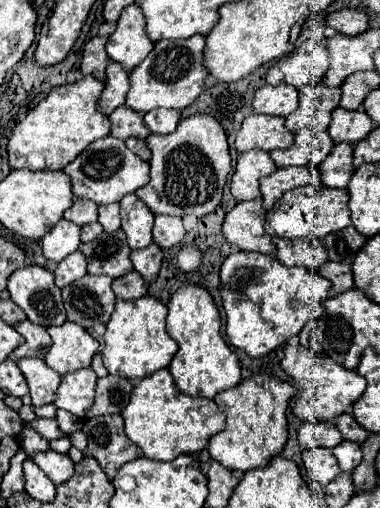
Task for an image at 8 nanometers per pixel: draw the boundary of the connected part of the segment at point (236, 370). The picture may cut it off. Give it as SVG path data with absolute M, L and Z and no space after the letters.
M181 286L167 304L167 332L177 342L179 350L169 364L169 372L175 380L177 390L187 396L215 398L217 392L233 388L241 382L241 364L237 354L221 338L221 318L219 310L201 286Z

